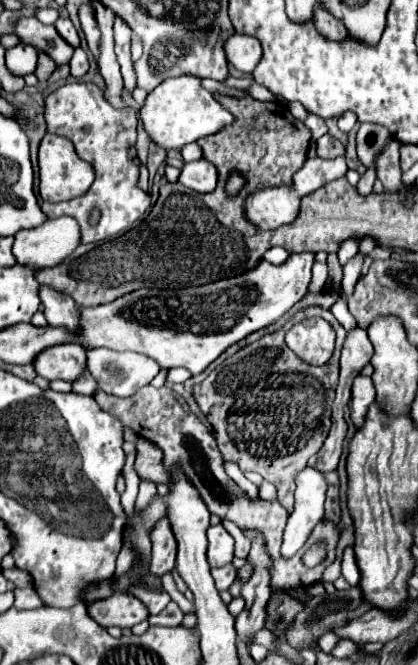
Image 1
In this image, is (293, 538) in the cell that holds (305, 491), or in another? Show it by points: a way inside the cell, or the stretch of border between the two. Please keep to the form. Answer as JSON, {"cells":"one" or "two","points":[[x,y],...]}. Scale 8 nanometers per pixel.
{"cells":"one","points":[[302,516]]}

